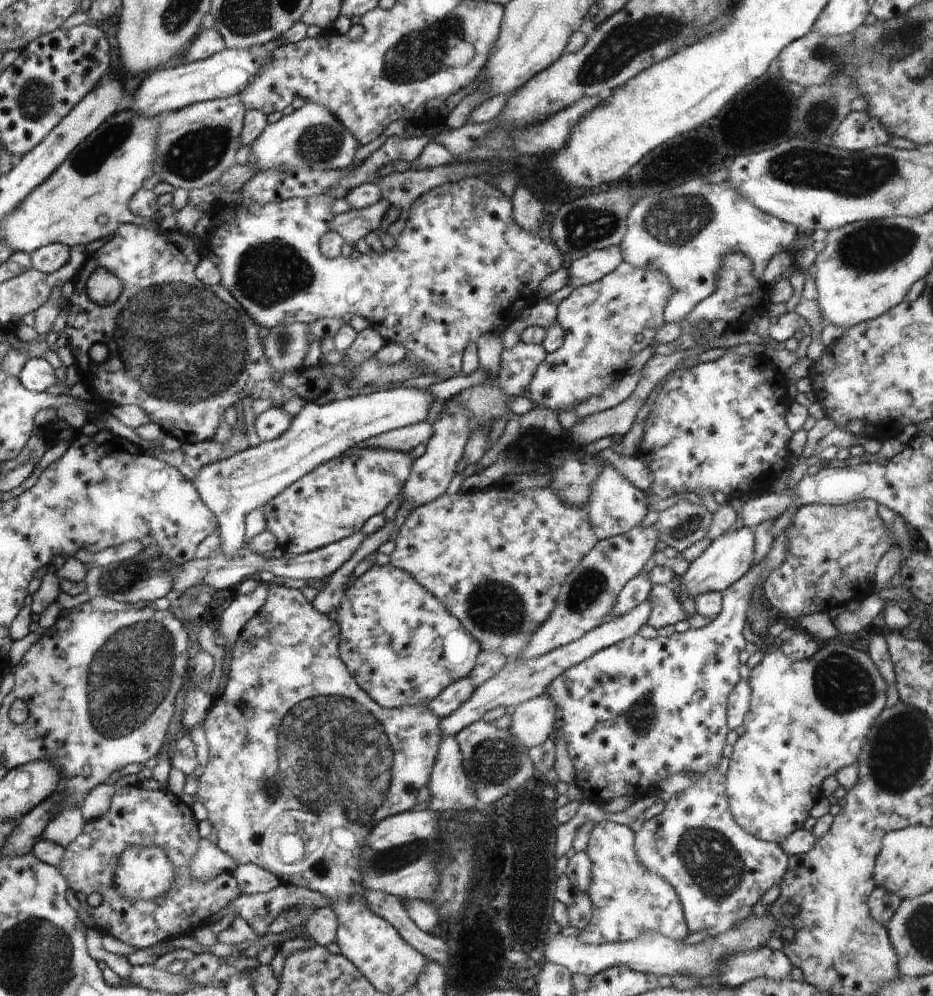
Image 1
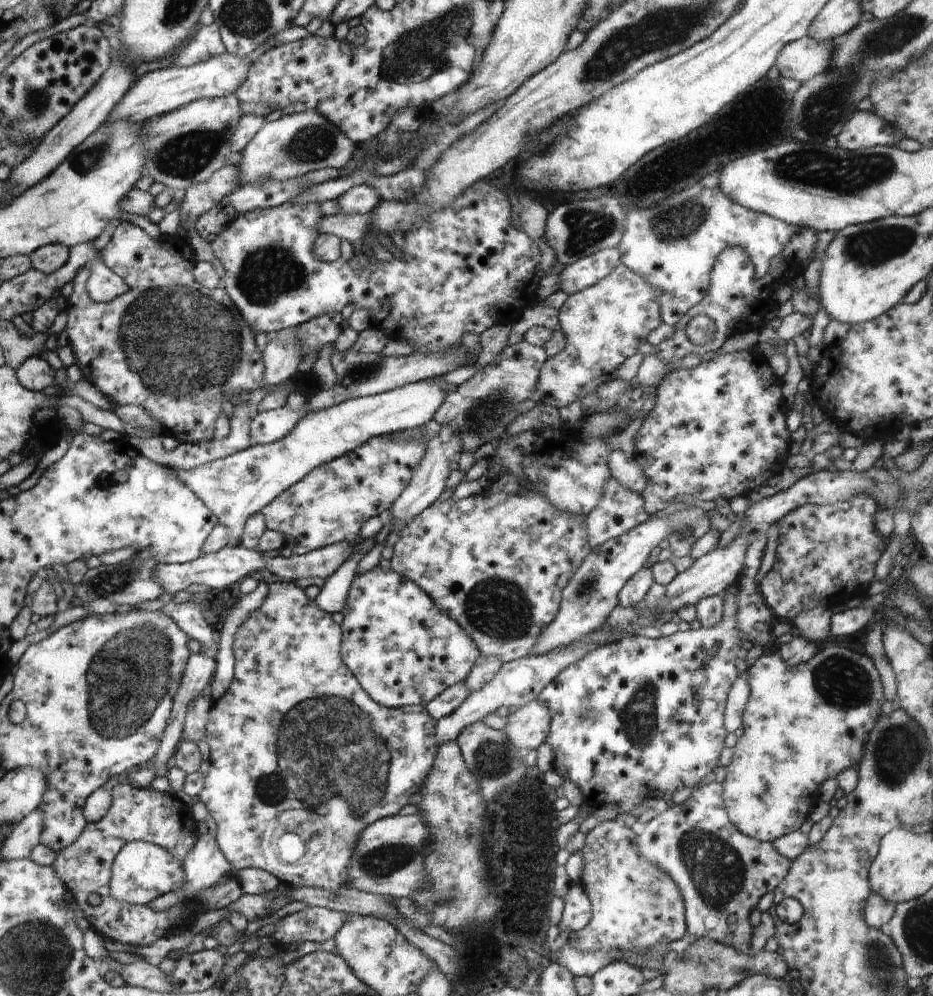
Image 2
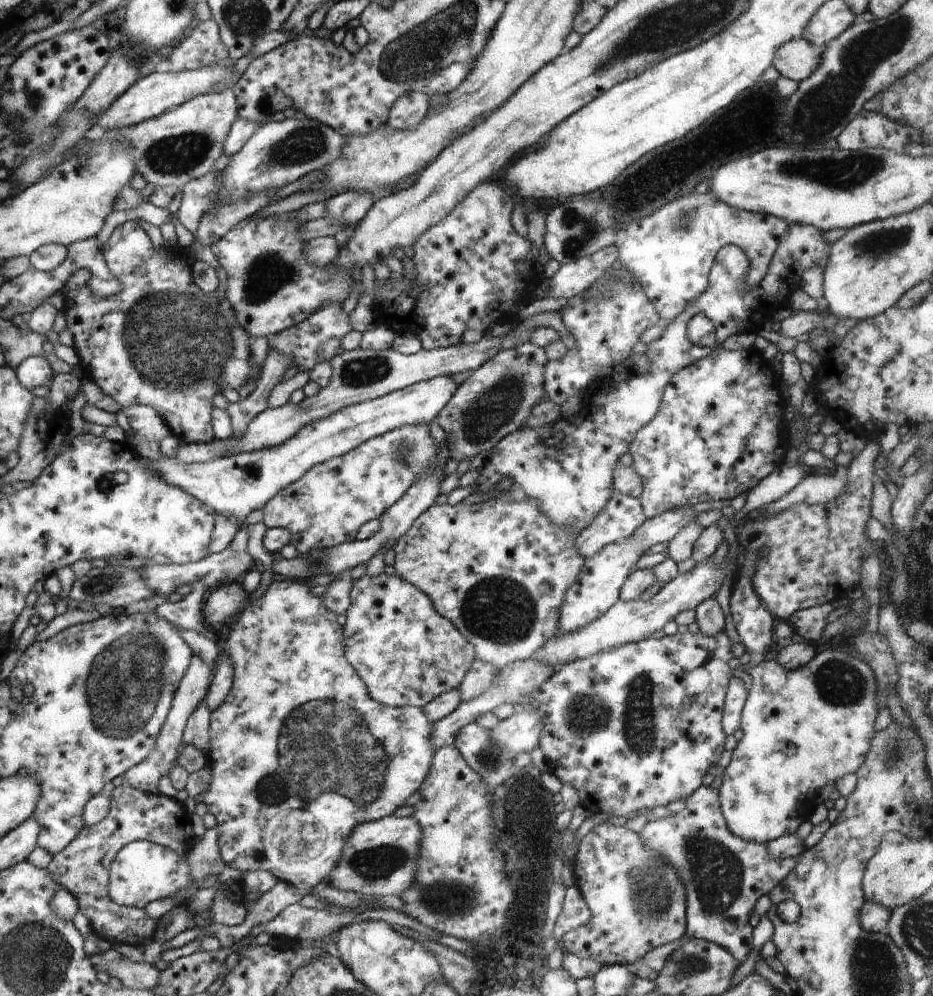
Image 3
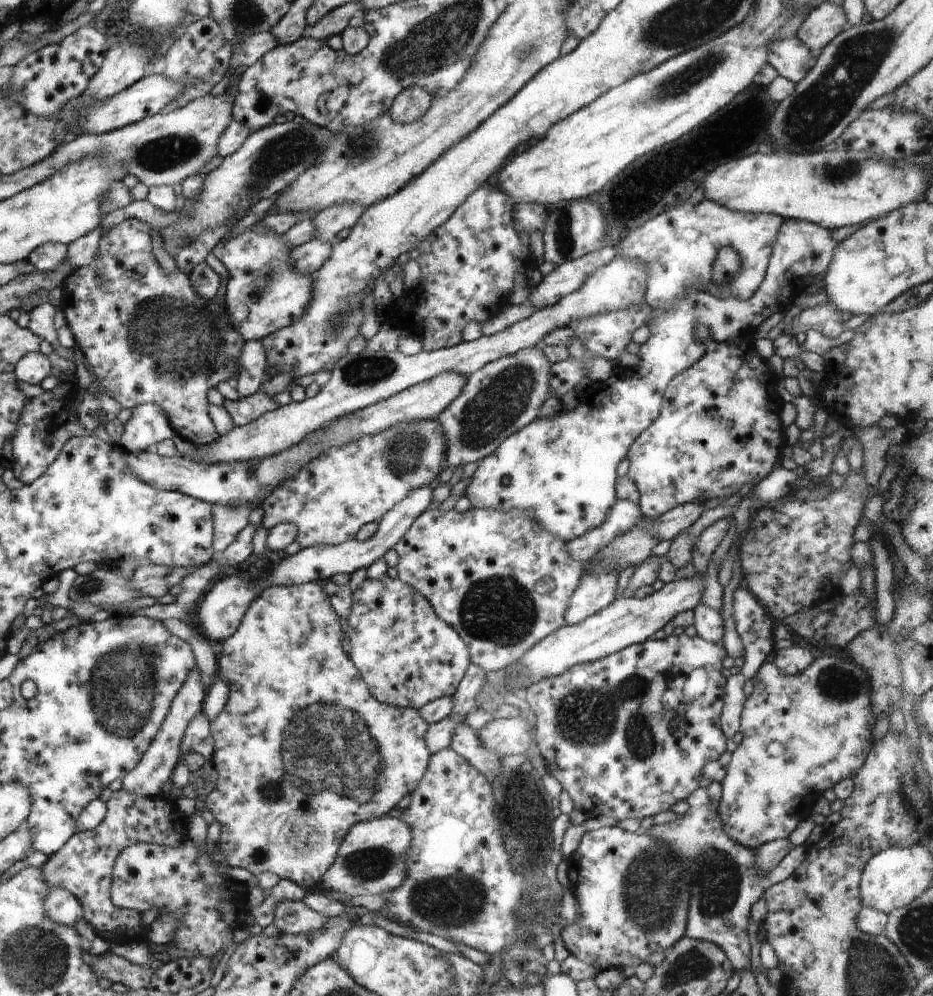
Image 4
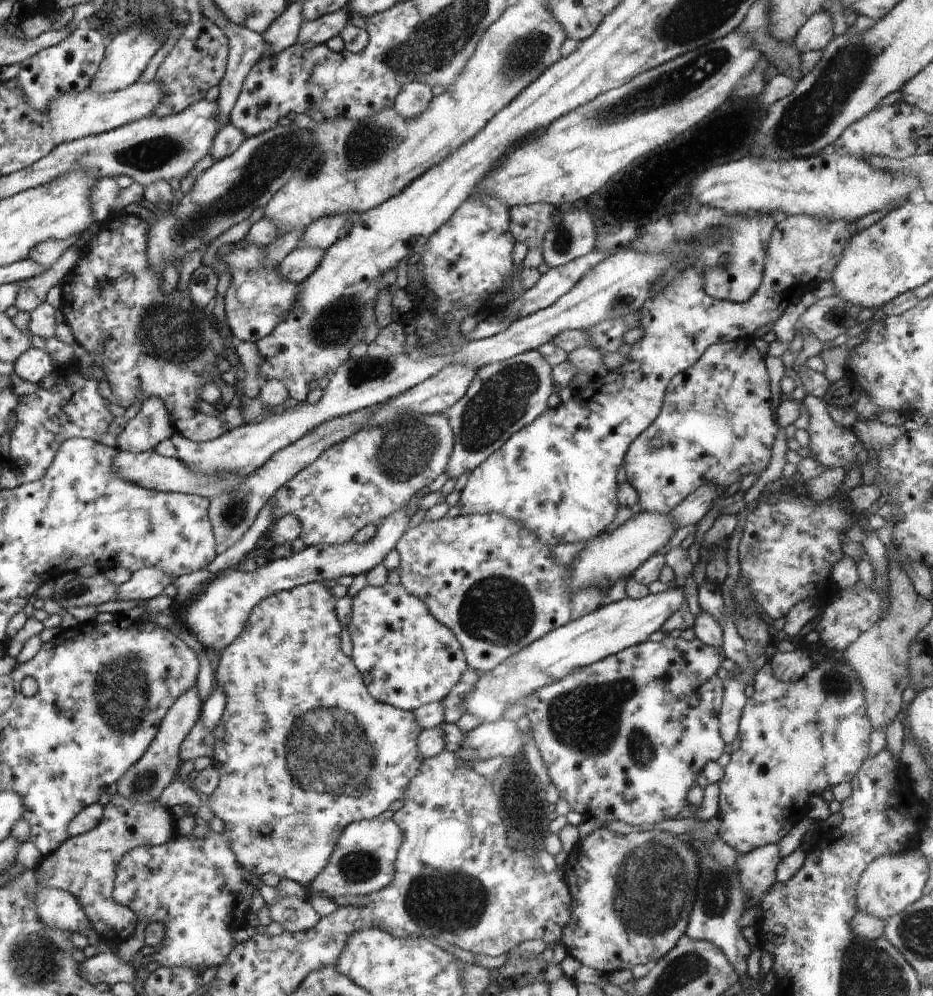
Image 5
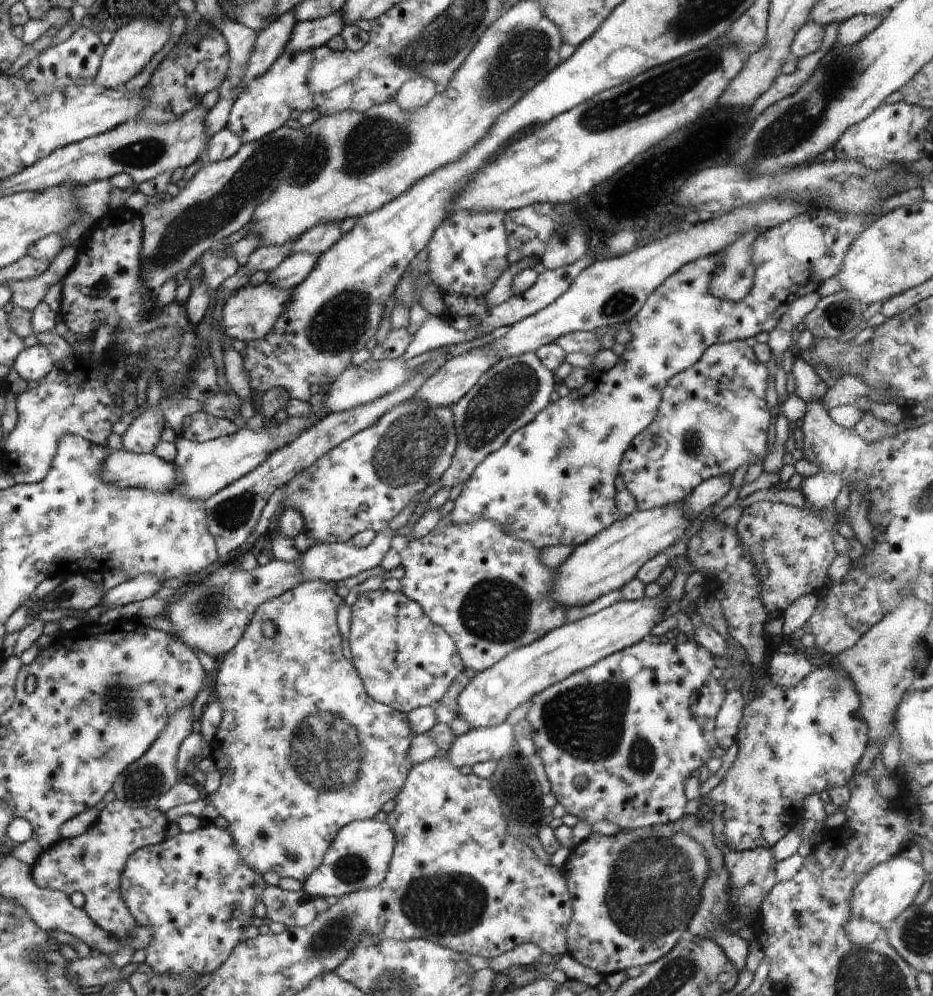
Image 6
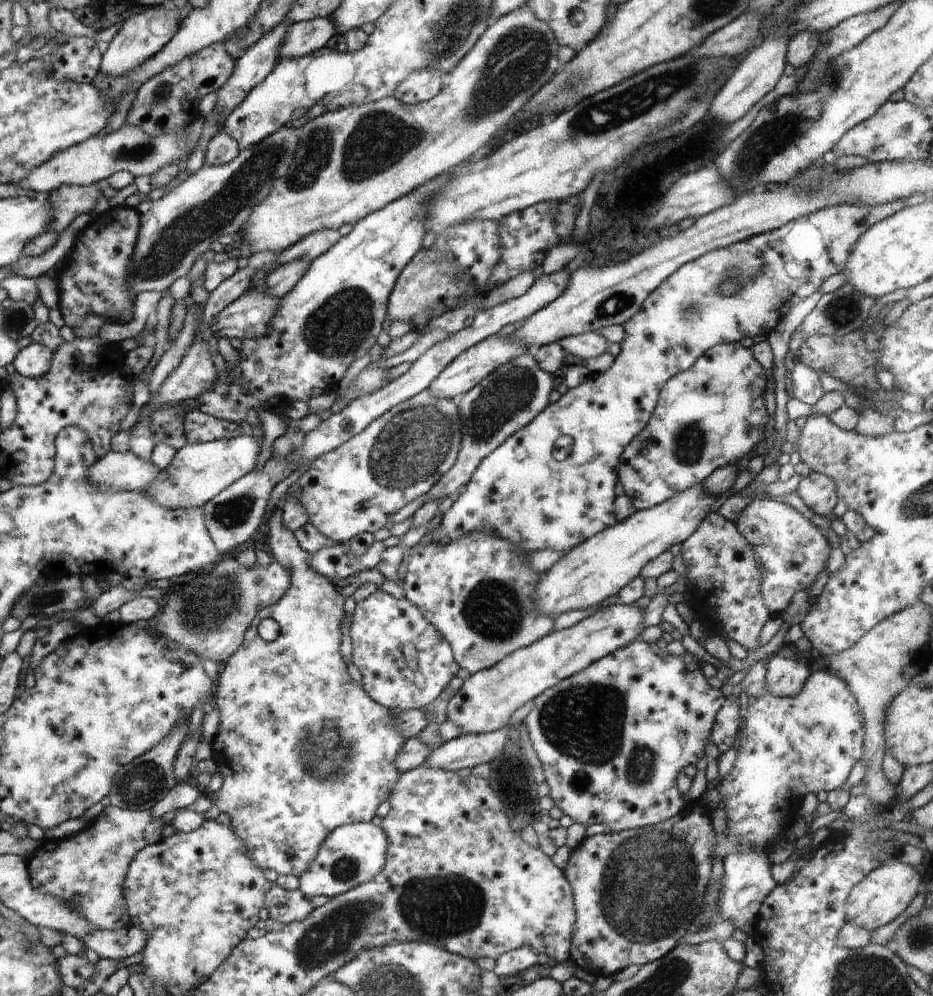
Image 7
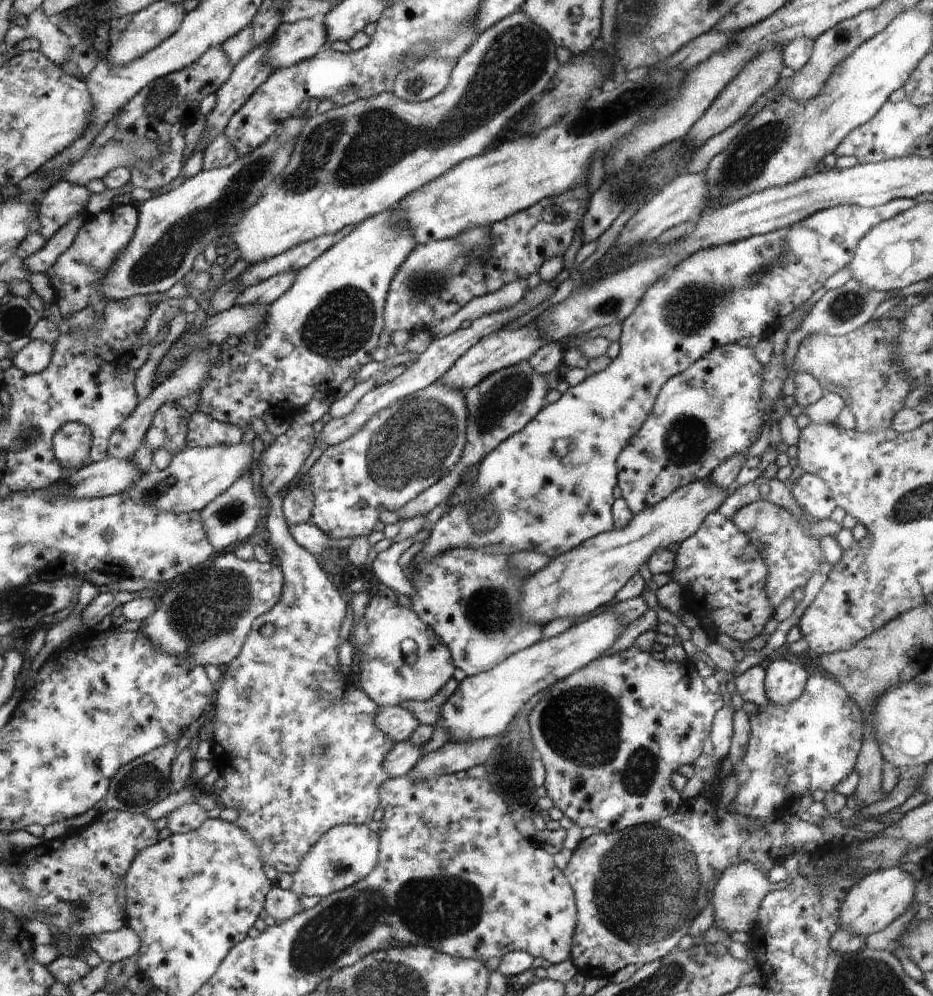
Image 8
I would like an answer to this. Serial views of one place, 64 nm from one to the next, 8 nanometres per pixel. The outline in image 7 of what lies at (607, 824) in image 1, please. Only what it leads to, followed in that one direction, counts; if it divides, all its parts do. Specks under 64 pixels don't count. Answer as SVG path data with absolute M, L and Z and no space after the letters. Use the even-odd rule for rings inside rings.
M697 801L678 816L660 824L586 836L571 850L563 876L570 883L574 898L576 922L569 959L577 967L593 977L605 976L609 979L627 966L641 967L661 959L683 941L702 912L713 861L723 861L726 856L742 850L738 836L728 826L721 833L712 828L711 809Z

